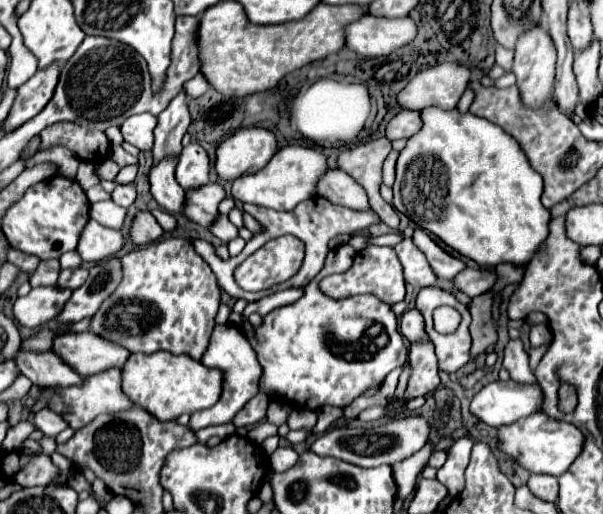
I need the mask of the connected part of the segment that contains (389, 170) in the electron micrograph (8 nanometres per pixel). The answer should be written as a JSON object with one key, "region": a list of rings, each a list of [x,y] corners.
{"region":[[[393,150],[387,156],[387,160],[385,160],[385,166],[383,166],[383,182],[385,182],[385,186],[393,186],[393,182],[395,182],[395,162],[397,162],[397,156],[399,156],[399,152]]]}

